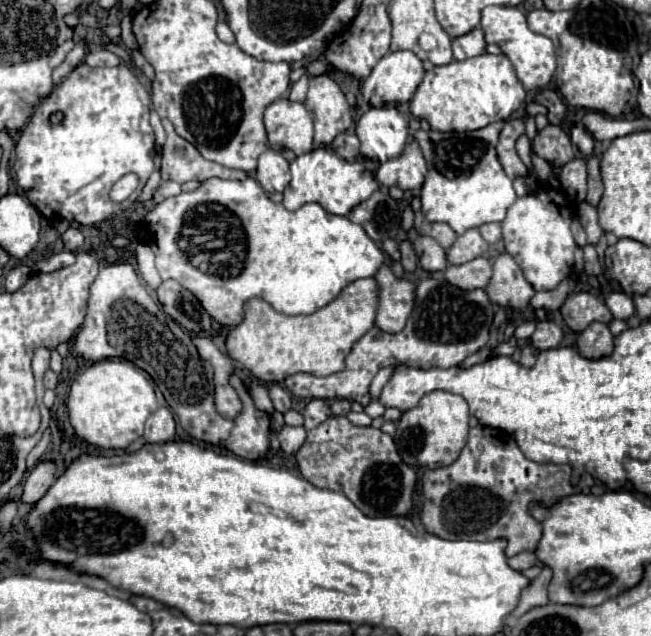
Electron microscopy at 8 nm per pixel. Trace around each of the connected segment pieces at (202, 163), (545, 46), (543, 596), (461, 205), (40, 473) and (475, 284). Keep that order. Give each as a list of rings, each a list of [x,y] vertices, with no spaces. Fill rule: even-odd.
[[[165,118],[163,128],[167,132],[167,142],[163,146],[163,164],[161,176],[163,180],[175,180],[179,184],[187,180],[207,180],[207,178],[225,178],[225,180],[245,180],[247,174],[243,170],[231,170],[221,164],[205,160],[197,148],[185,142],[173,128],[173,124]]]
[[[487,6],[481,14],[481,28],[485,32],[485,40],[489,44],[497,44],[503,54],[511,60],[519,80],[523,82],[523,88],[527,92],[539,92],[541,88],[545,88],[557,68],[555,62],[555,46],[551,42],[551,38],[535,34],[533,30],[529,30],[527,26],[526,13],[519,8],[507,8],[507,6]]]
[[[543,566],[541,574],[533,580],[533,584],[531,584],[527,590],[523,590],[521,600],[519,600],[519,606],[515,608],[513,616],[521,616],[521,614],[529,612],[529,610],[535,608],[535,606],[545,606],[545,604],[549,604],[547,586],[549,586],[549,582],[551,582],[551,576],[553,576],[553,572],[549,570],[549,566]]]
[[[495,122],[465,134],[425,130],[413,132],[429,168],[421,190],[423,214],[429,222],[445,222],[457,234],[489,222],[503,222],[507,208],[515,202],[517,196],[495,152],[501,128],[503,122]]]
[[[39,462],[25,482],[21,502],[29,504],[29,506],[37,504],[45,496],[45,492],[49,490],[49,486],[53,484],[53,476],[55,476],[55,464],[53,462]]]
[[[475,258],[461,266],[449,266],[445,270],[445,280],[461,290],[475,290],[485,288],[493,274],[493,266],[487,258]]]

